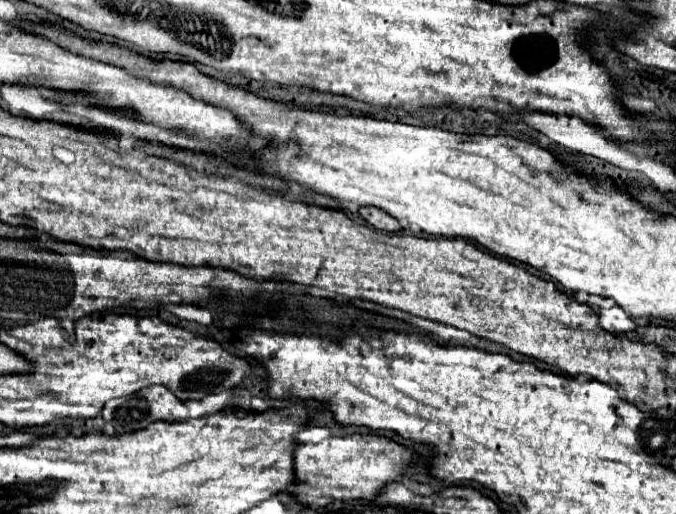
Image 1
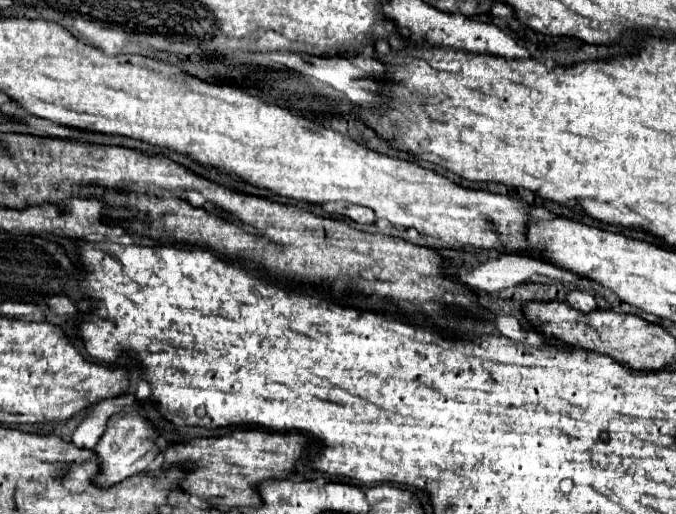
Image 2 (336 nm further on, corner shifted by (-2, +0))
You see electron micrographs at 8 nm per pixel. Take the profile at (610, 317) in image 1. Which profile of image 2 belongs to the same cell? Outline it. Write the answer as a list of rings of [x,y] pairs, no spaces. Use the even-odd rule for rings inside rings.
[[[570,290],[570,292],[566,294],[566,302],[568,302],[572,308],[580,310],[580,312],[590,312],[590,310],[596,308],[594,296],[588,294],[588,292],[582,292],[582,290]]]

